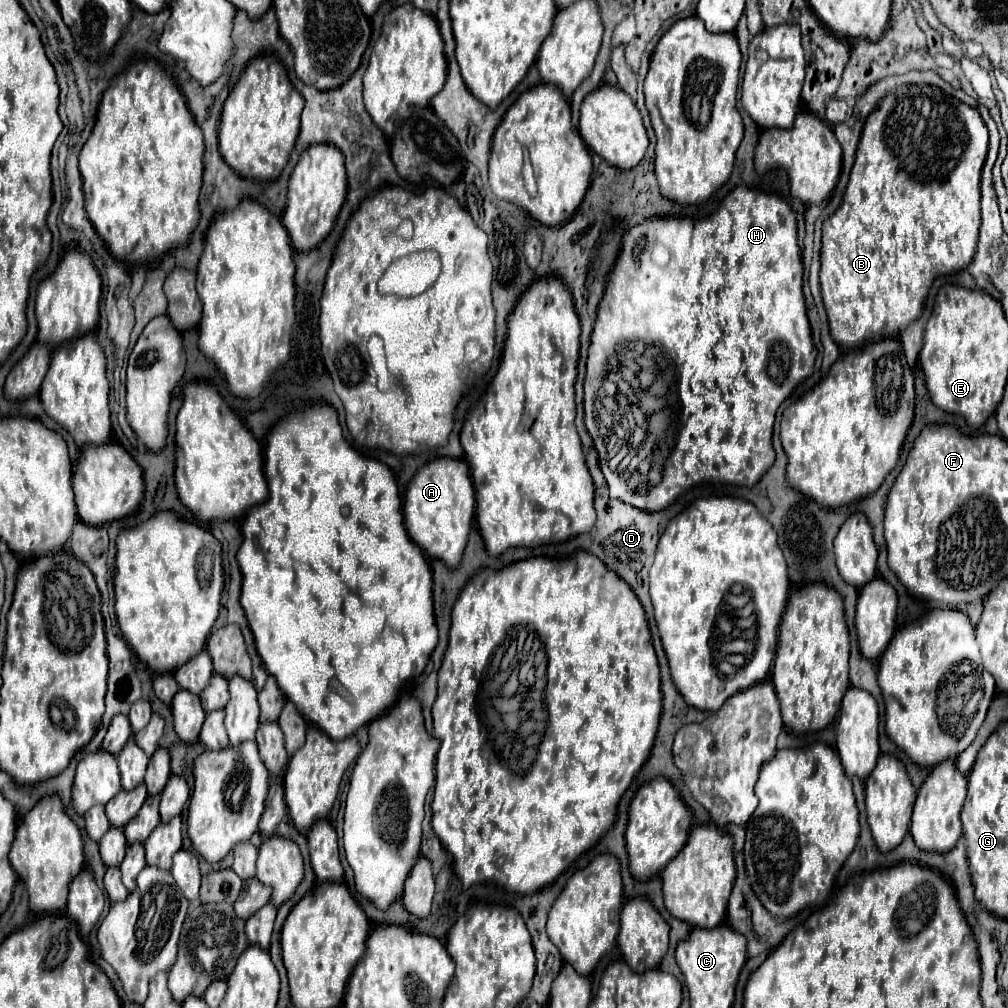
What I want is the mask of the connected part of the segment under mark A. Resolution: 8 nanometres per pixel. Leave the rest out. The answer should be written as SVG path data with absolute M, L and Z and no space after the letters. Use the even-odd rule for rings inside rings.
M438 458L420 468L406 488L404 524L410 540L430 558L442 560L448 568L458 568L464 556L474 520L474 484L468 464L462 458Z

